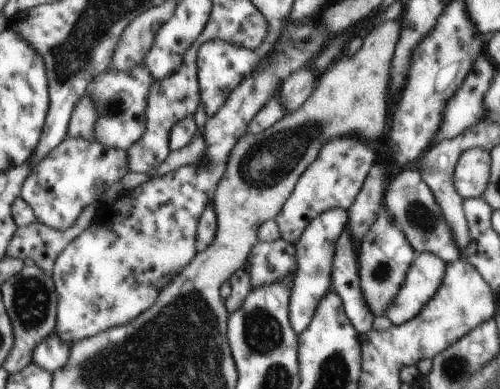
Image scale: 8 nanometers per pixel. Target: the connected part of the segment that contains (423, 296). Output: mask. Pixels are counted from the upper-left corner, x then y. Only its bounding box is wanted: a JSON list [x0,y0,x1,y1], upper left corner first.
[385,252,447,325]

